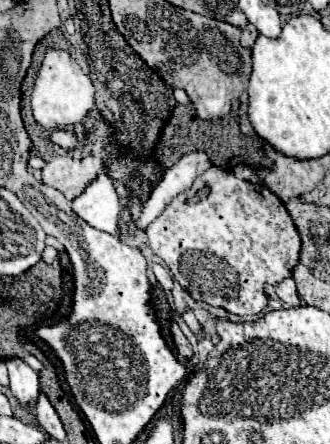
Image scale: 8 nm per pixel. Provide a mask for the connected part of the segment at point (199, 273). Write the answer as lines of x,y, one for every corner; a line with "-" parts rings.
212,166
212,168
206,172
206,176
208,176
208,182
210,182
210,184
208,184
208,190
210,190
208,196
202,198
200,202
172,202
172,204
168,204
168,206
164,208
164,212
162,212
154,222
148,224
148,228
146,228
148,244
150,244
152,252
154,252
156,256
160,256
160,258
168,264
168,268
170,268
172,274
174,274
174,278
182,284
184,290
188,290
188,292
192,294
192,298
202,300
202,302
206,302
206,304
210,304
210,306
226,308
228,312
238,314
238,316
252,316
252,314
258,314
258,312
262,312
264,306
266,306
266,296
264,296
264,290
262,290
264,284
276,284
276,282
280,282
280,280
292,276
292,270
294,270
294,266
296,266
296,262
298,262
300,236
298,236
298,232
296,232
296,228
294,228
294,222
292,222
288,210
284,208
284,204
278,200
276,194
270,194
270,190
268,190
264,184
252,184
252,182
246,182
246,180
238,180
230,170
224,170
224,168
218,168
218,166

